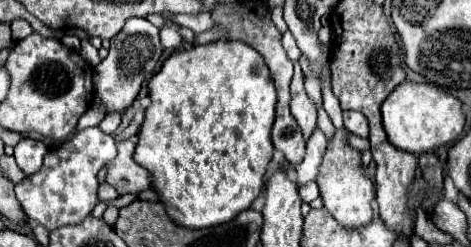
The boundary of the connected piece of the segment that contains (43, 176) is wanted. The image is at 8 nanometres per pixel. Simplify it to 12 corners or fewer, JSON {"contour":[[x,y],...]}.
{"contour":[[82,129],[16,185],[28,219],[48,231],[98,203],[96,175],[114,137]]}

